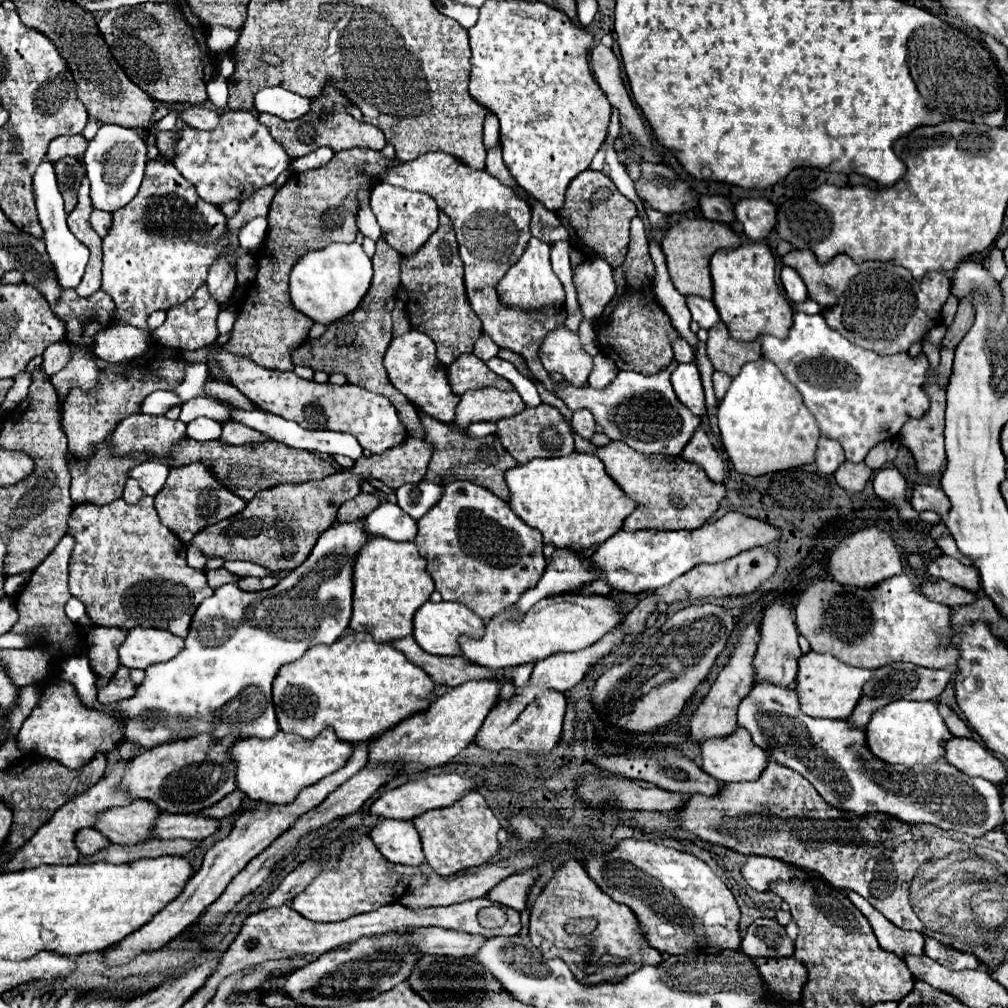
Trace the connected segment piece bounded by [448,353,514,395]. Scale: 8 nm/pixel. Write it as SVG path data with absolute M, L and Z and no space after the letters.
M474 353L458 357L448 367L448 383L456 395L462 395L468 389L480 389L480 387L498 387L502 391L514 389L510 381L490 371L488 365L482 359L478 359Z

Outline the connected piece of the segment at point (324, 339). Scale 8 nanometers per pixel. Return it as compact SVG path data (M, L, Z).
M380 237L376 241L376 253L372 257L374 263L374 277L372 285L358 305L352 315L338 319L336 323L330 323L326 333L320 339L314 341L304 341L302 347L298 347L292 353L294 365L304 365L312 367L314 371L324 371L324 373L344 373L348 383L356 383L368 391L376 391L392 401L392 405L398 409L400 419L408 433L412 437L422 437L422 425L416 407L400 393L394 389L390 383L386 369L384 369L384 355L386 349L392 341L390 337L390 327L392 327L392 309L396 303L396 291L400 287L400 265L402 265L402 255L396 253L392 247L386 245L386 241Z

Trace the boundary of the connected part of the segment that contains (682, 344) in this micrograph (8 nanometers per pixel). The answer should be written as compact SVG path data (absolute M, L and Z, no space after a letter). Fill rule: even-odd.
M678 337L678 339L672 341L672 351L674 351L674 359L676 359L678 363L680 363L680 361L692 361L692 359L694 359L694 353L692 353L690 345L688 345L682 337Z

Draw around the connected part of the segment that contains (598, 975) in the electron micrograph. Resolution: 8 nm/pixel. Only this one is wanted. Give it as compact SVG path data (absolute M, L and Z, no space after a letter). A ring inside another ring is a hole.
M574 859L562 861L560 867L554 871L552 879L542 889L542 893L536 897L536 901L530 909L530 941L532 943L552 943L544 949L544 955L564 959L578 981L598 981L598 983L600 981L618 981L620 977L626 977L634 969L640 969L644 965L658 965L662 961L662 955L644 941L638 921L636 921L634 913L630 911L630 907L620 905L620 903L612 901L606 893L602 893L600 887L588 877L584 867ZM570 919L596 919L598 929L600 929L600 935L596 935L596 941L594 939L580 941L578 937L568 935L564 931L564 923L568 923ZM590 953L592 953L592 961L598 961L604 953L618 957L618 959L626 959L626 961L618 963L614 967L598 967L596 973L588 975L586 973L586 967L588 967L586 955L590 955Z

